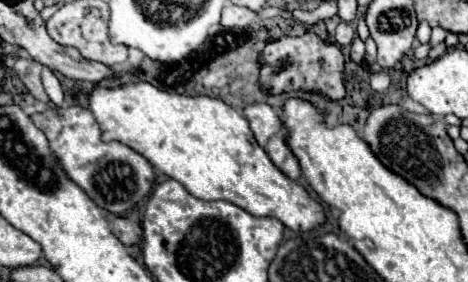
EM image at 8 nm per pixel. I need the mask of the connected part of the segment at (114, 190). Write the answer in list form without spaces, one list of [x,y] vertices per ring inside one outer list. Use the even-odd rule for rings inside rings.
[[[82,106],[48,108],[42,114],[32,116],[34,124],[50,140],[50,150],[60,160],[66,174],[104,210],[122,214],[134,208],[142,198],[152,192],[156,174],[152,164],[122,142],[104,142],[102,130],[92,112]]]

